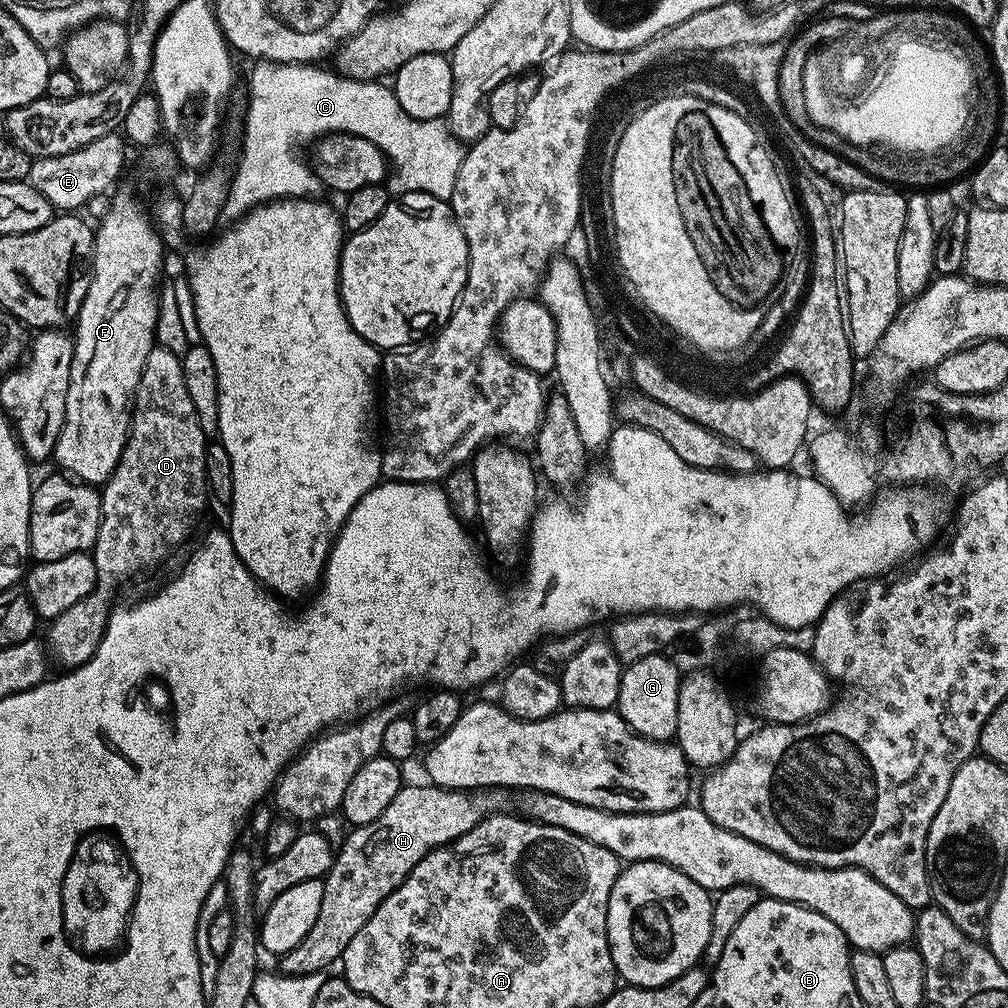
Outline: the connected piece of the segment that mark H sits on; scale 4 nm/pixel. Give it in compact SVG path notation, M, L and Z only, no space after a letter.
M431 782L424 784L405 783L394 794L394 802L382 810L374 822L356 826L345 835L338 851L335 853L332 868L323 877L324 893L322 910L310 934L302 938L294 950L279 957L279 971L286 975L308 975L330 969L332 963L344 955L346 946L370 922L374 910L435 848L457 840L474 826L484 821L485 816L503 813L508 804L509 793L503 788L487 790L453 790L438 788Z

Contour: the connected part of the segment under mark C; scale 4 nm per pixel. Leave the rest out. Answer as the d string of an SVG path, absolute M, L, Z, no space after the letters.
M258 60L255 61L251 65L252 68L252 73L249 74L248 76L248 113L243 113L242 116L242 141L244 140L244 149L241 150L240 152L240 161L237 162L236 164L236 172L234 168L234 175L231 177L229 186L228 186L228 201L226 202L226 206L224 207L224 216L229 219L229 221L235 222L240 219L240 217L244 216L246 213L252 211L253 208L258 208L260 207L261 204L270 204L274 200L298 200L301 198L312 198L317 195L316 191L321 191L322 185L319 180L319 178L316 176L316 173L312 171L311 167L306 163L306 156L304 153L304 156L302 153L300 153L300 147L303 146L303 144L308 144L311 145L313 142L326 137L330 136L333 134L343 134L346 136L357 136L358 138L366 138L370 142L374 142L374 146L378 146L380 149L383 150L384 155L388 157L388 162L390 165L390 175L387 177L386 184L389 189L393 193L399 194L402 192L421 192L422 194L434 194L434 198L438 198L439 200L447 200L451 201L452 195L454 194L454 181L458 179L458 170L462 166L462 162L464 161L464 154L466 151L465 145L461 143L461 141L457 140L455 136L452 135L451 130L448 129L447 123L443 119L438 119L438 120L418 120L416 118L410 118L408 114L400 106L398 106L398 98L396 97L395 91L391 87L388 88L386 85L387 83L384 82L377 82L375 80L352 80L348 76L341 76L337 74L335 71L329 70L327 72L326 69L320 68L324 66L317 66L315 63L310 63L310 64L279 64L278 62L274 62L273 60Z

